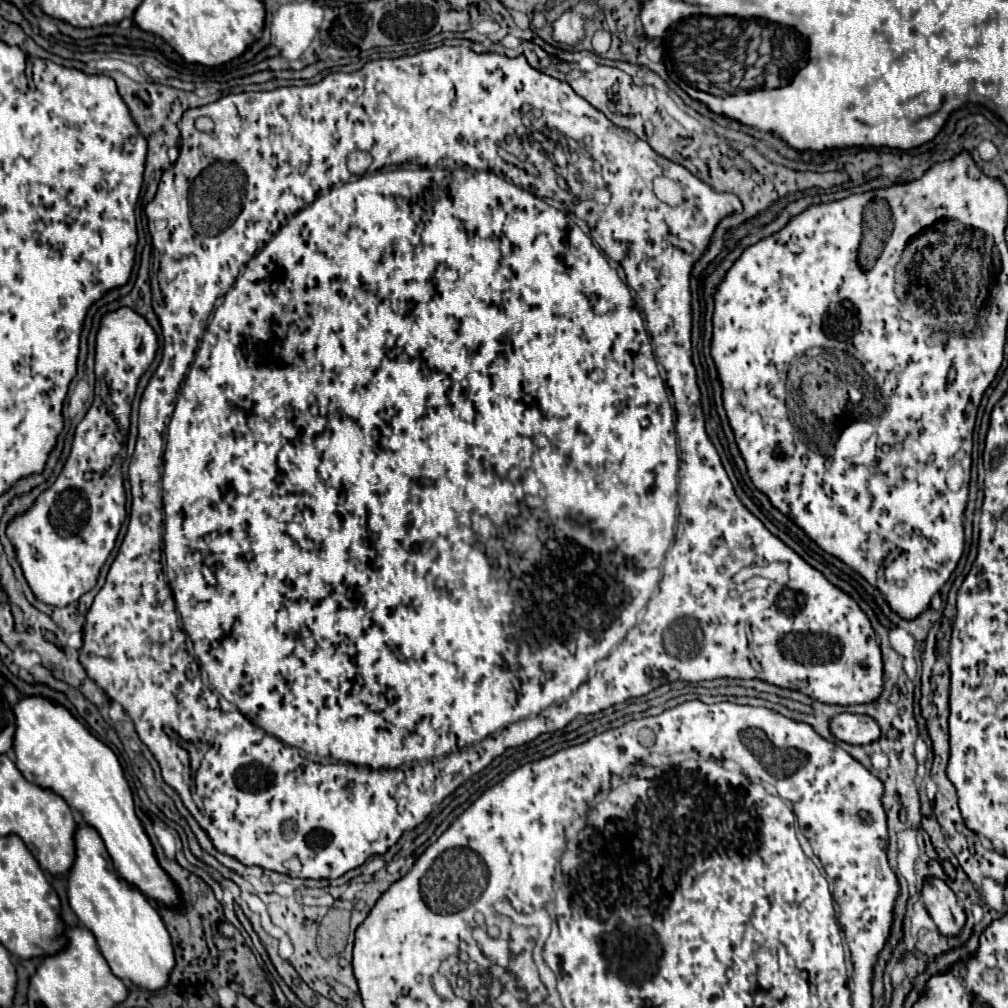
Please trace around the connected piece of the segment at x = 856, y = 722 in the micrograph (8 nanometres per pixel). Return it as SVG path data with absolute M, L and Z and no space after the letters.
M840 713L832 719L830 727L836 739L850 743L850 745L870 745L880 739L880 727L868 715Z

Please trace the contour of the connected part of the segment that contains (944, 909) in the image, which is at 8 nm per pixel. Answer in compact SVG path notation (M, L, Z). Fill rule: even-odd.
M926 879L922 889L922 903L942 935L958 937L962 933L966 923L964 907L958 903L954 891L944 881Z

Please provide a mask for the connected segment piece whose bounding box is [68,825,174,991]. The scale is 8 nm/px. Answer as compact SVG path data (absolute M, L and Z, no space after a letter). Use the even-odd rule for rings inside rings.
M78 825L74 831L74 845L76 857L68 871L68 901L72 911L78 915L80 923L94 933L98 949L116 977L136 987L148 987L148 991L164 987L174 963L174 951L158 909L140 889L120 879L94 827Z

